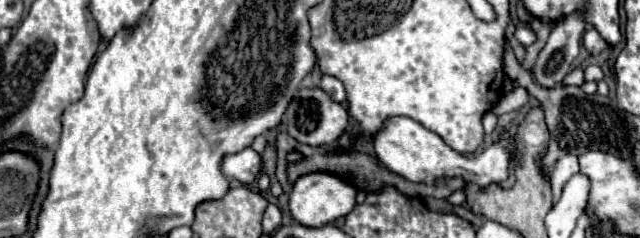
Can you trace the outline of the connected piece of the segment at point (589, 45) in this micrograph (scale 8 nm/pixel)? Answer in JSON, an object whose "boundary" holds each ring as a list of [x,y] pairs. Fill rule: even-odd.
{"boundary":[[[595,29],[585,31],[585,35],[583,35],[583,45],[585,45],[585,49],[587,49],[591,55],[599,55],[603,49],[607,49],[605,39],[603,39]]]}

